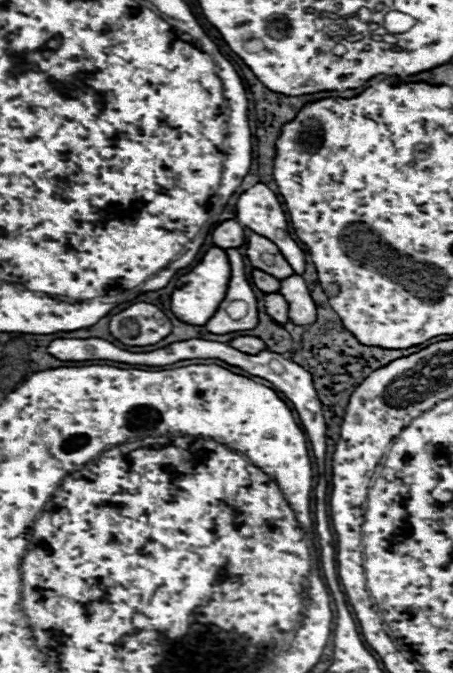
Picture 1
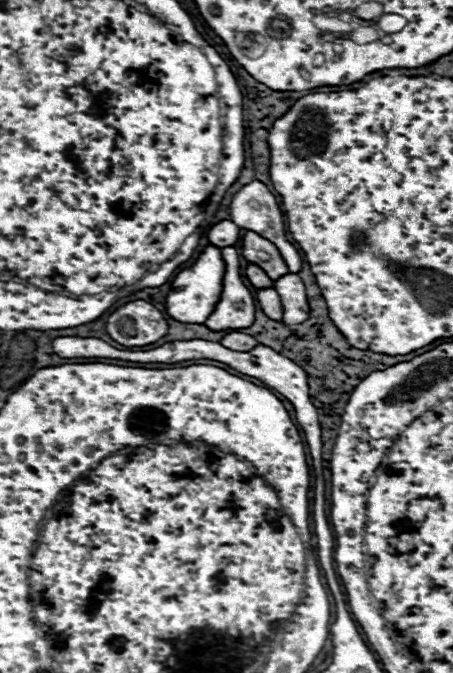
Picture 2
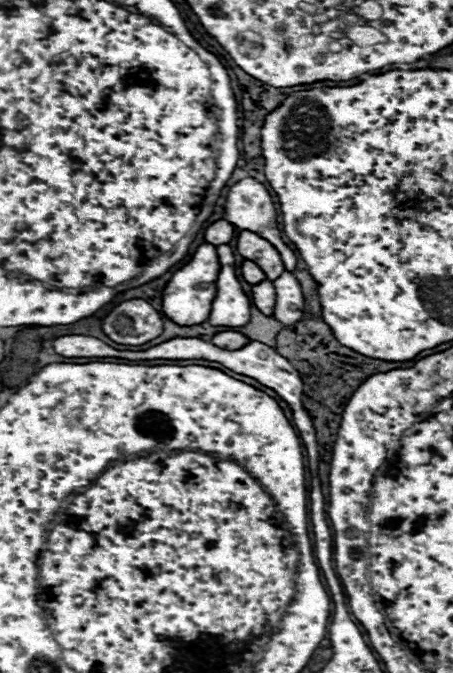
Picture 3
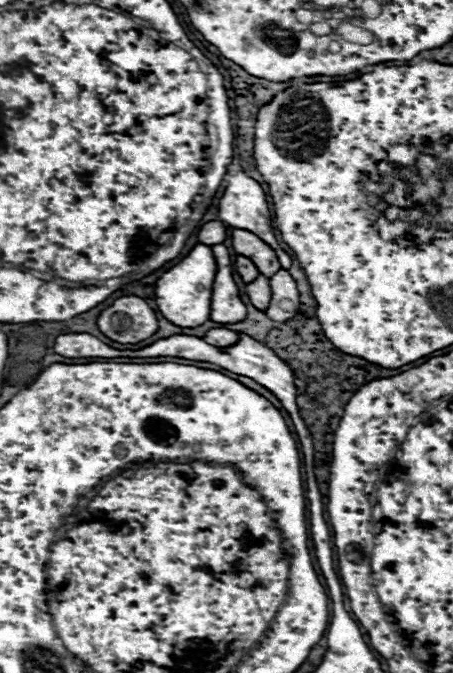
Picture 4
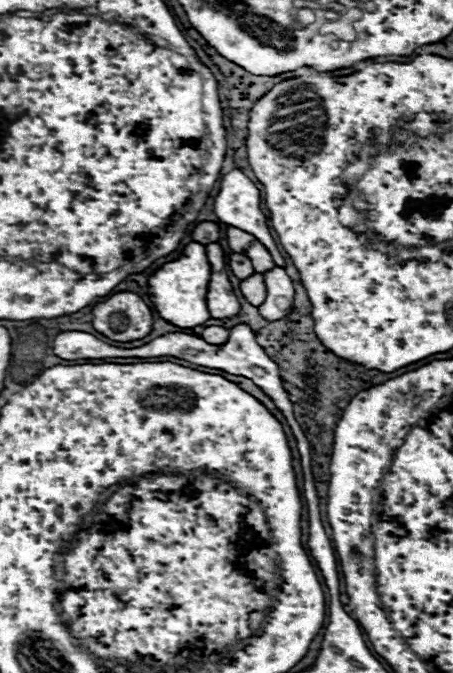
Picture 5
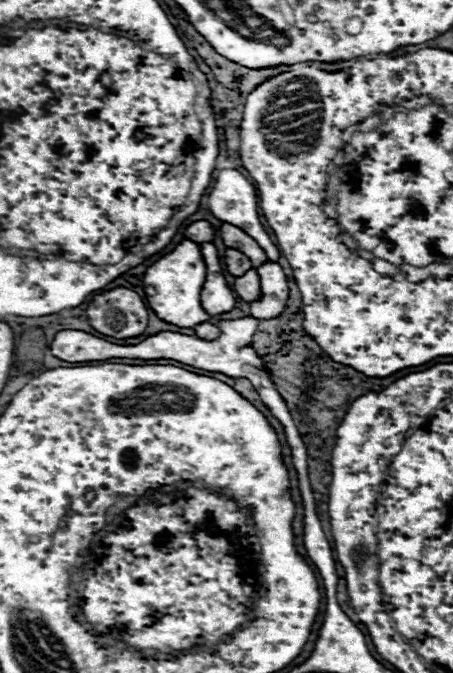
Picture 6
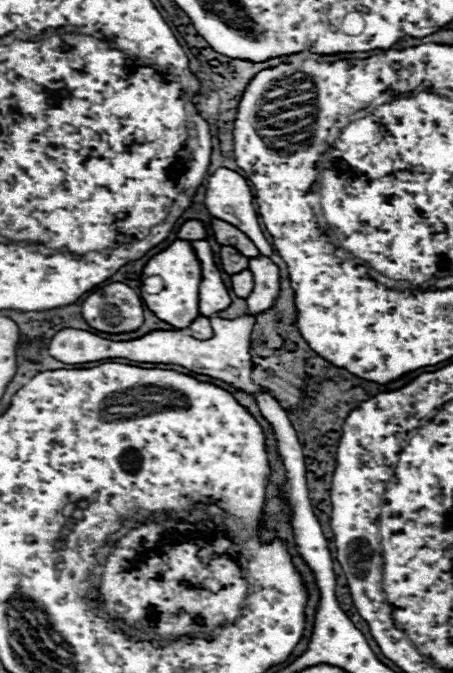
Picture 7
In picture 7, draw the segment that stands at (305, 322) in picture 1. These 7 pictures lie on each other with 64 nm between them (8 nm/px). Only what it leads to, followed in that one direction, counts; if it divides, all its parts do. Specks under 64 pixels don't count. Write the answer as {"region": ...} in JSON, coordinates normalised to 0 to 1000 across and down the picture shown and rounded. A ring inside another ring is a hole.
{"region":[[[587,380],[556,383],[547,398],[561,407],[561,431],[543,449],[552,467],[574,467],[609,455],[618,437],[618,398]]]}

